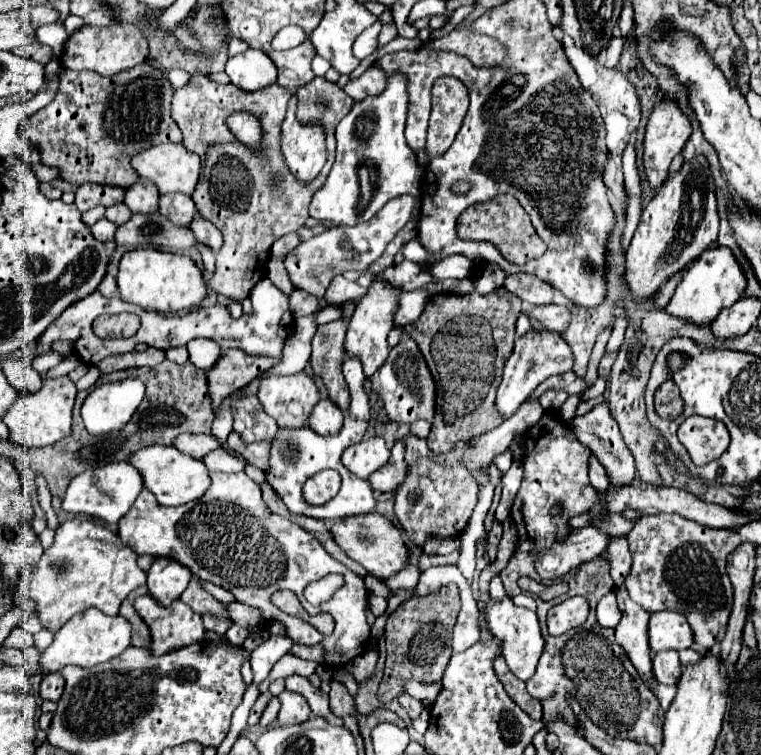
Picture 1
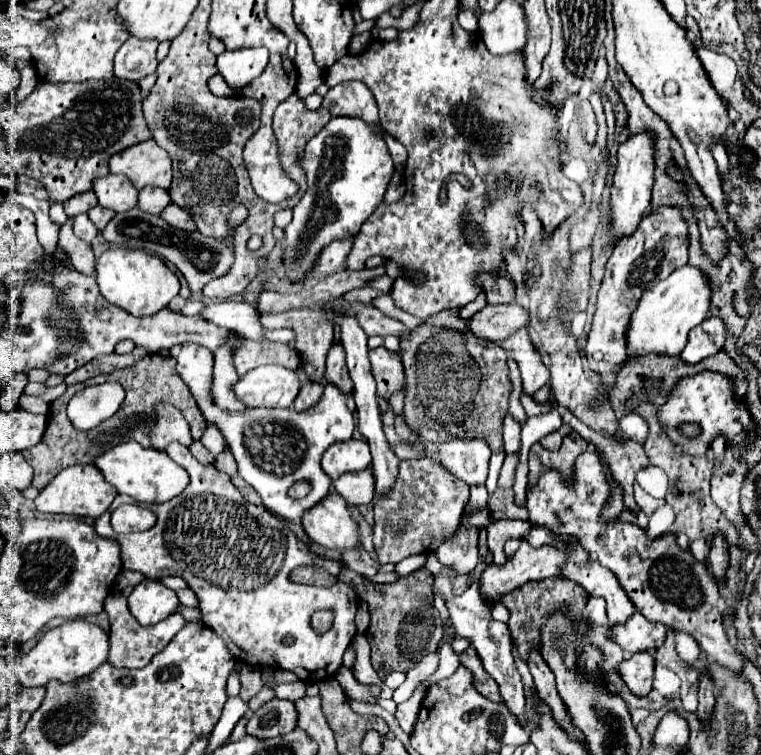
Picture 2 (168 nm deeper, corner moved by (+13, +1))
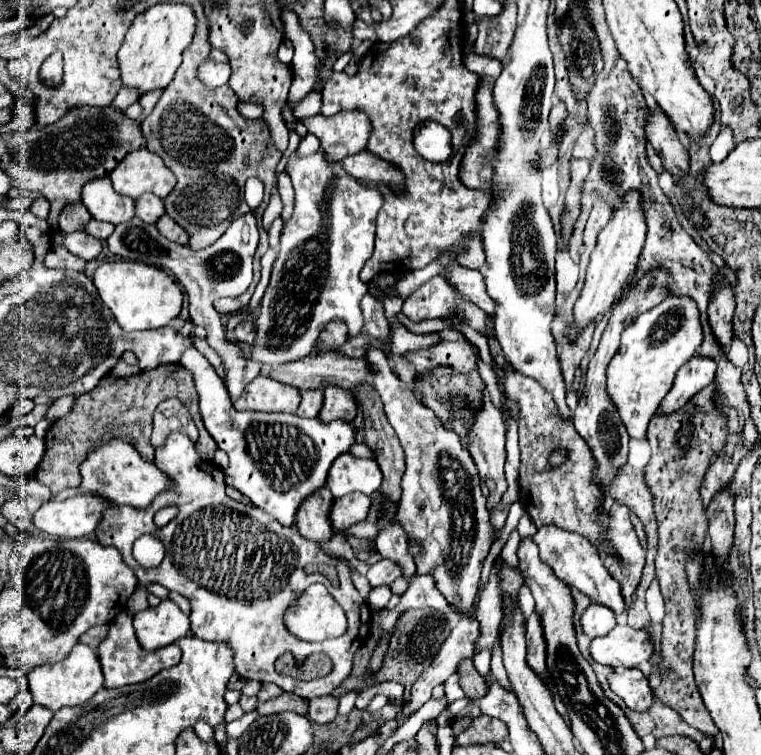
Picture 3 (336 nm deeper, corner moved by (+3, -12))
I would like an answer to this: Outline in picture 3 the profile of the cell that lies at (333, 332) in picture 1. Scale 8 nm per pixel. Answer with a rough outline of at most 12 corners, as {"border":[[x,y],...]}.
{"border":[[331,321],[319,335],[319,349],[347,341],[343,321]]}

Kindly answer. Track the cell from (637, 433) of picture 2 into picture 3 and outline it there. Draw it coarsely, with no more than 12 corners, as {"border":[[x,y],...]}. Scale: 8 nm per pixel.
{"border":[[669,297],[623,331],[607,391],[633,439],[703,343],[697,303]]}

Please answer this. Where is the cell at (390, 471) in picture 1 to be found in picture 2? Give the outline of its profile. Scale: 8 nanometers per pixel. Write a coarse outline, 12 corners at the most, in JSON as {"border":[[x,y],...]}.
{"border":[[371,468],[333,482],[349,506],[373,500]]}

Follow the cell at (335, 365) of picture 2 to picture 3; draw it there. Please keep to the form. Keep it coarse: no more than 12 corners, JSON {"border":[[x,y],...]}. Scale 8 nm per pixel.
{"border":[[325,387],[319,419],[353,421],[355,395],[349,389]]}

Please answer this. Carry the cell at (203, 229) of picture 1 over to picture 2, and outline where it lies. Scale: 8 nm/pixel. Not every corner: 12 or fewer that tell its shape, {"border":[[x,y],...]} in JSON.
{"border":[[175,204],[161,212],[167,224],[193,232],[193,220]]}

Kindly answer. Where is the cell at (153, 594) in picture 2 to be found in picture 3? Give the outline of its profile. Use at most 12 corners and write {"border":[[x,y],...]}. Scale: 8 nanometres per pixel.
{"border":[[167,599],[135,613],[141,647],[155,651],[189,633],[189,617]]}

